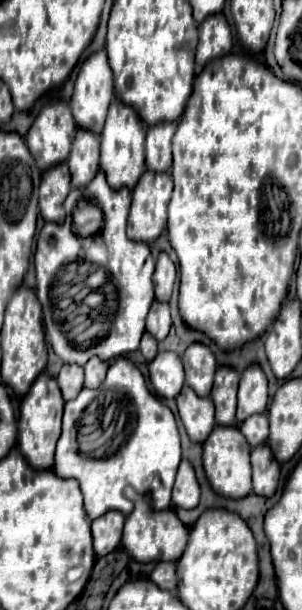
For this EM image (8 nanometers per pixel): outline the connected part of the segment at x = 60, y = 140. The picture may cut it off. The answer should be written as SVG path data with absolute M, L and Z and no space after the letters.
M66 101L50 103L40 111L26 135L26 145L30 147L40 171L66 161L74 133L76 123Z

